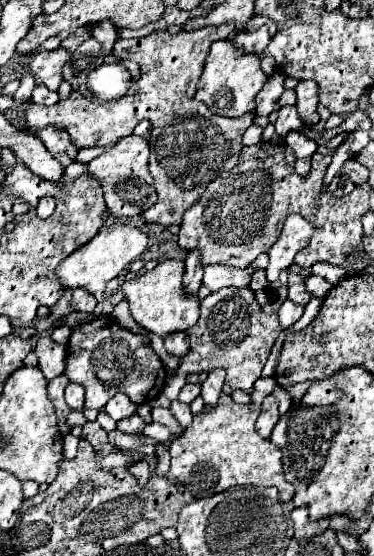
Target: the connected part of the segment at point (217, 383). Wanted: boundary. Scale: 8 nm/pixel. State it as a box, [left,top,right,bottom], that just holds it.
[201,368,225,408]

